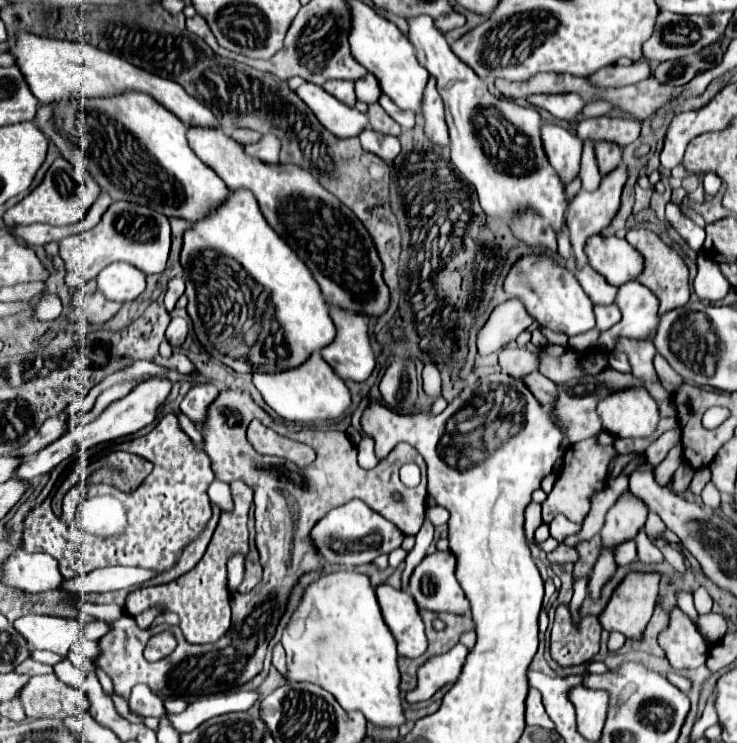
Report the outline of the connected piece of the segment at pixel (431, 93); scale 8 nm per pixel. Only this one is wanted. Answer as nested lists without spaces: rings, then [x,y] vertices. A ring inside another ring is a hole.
[[[431,77],[425,85],[425,95],[421,103],[421,117],[423,117],[423,129],[425,135],[435,143],[435,145],[449,145],[449,133],[447,133],[447,123],[443,115],[443,101],[437,95],[435,79]]]

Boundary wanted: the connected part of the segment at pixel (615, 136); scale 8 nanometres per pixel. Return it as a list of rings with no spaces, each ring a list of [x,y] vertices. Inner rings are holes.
[[[593,117],[587,121],[581,121],[575,125],[579,139],[587,141],[591,139],[593,143],[605,139],[607,143],[617,143],[619,147],[625,147],[633,143],[639,137],[641,123],[633,119],[623,119],[623,117]]]

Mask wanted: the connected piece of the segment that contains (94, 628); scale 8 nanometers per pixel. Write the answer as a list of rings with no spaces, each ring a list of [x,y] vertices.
[[[85,623],[85,637],[97,641],[105,633],[109,633],[109,625],[105,625],[105,623]]]

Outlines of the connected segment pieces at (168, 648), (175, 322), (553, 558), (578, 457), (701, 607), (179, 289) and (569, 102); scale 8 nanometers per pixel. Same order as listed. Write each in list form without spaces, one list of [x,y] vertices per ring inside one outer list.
[[[161,631],[157,635],[153,635],[145,647],[145,659],[149,661],[159,661],[167,655],[171,655],[177,647],[177,639],[171,631]]]
[[[173,317],[171,323],[169,323],[169,327],[167,327],[165,337],[167,337],[167,341],[171,343],[171,347],[175,349],[175,347],[181,347],[181,345],[183,345],[183,341],[185,341],[185,337],[187,337],[187,331],[189,331],[187,321],[181,319],[181,317]]]
[[[559,543],[555,551],[547,554],[549,563],[575,563],[579,559],[579,553],[577,549],[571,549],[571,547],[565,547],[565,543]]]
[[[591,437],[591,439],[571,445],[565,451],[563,469],[553,485],[553,491],[543,501],[543,521],[551,523],[555,515],[565,515],[569,521],[581,523],[585,519],[585,515],[589,513],[589,497],[587,495],[601,491],[605,487],[607,465],[613,455],[615,455],[615,449],[611,445],[601,445],[597,441],[597,437]]]
[[[699,587],[692,592],[694,605],[699,615],[710,613],[714,604],[712,597],[704,587]]]
[[[175,277],[175,279],[169,281],[167,293],[165,293],[165,307],[167,307],[167,311],[173,311],[177,299],[183,295],[183,291],[185,291],[185,281],[181,277]]]
[[[563,93],[563,95],[529,95],[527,101],[537,107],[549,111],[553,117],[571,121],[583,107],[585,103],[581,101],[579,95],[575,93]]]

